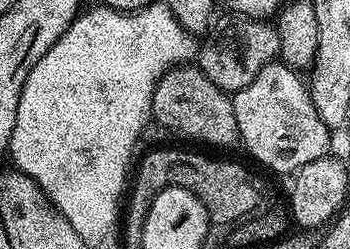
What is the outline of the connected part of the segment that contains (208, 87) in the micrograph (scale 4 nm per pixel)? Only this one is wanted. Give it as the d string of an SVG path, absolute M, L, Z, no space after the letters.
M197 64L177 66L165 77L161 77L154 88L150 112L155 122L158 120L164 128L171 129L182 137L191 137L206 145L239 144L236 111L231 94L216 87L216 83L212 83Z

